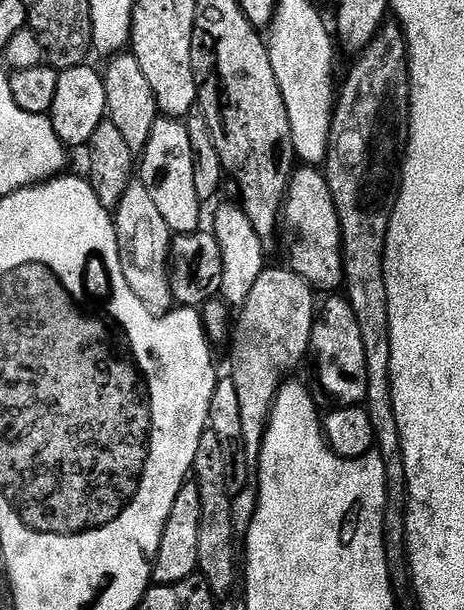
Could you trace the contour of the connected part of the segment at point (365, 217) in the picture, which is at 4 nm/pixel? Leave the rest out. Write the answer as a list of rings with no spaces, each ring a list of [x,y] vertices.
[[[397,24],[383,25],[355,58],[358,59],[354,67],[347,72],[343,82],[341,79],[336,94],[324,173],[336,204],[336,216],[340,220],[344,296],[356,314],[356,324],[360,326],[360,337],[364,340],[368,374],[364,408],[368,412],[368,420],[372,420],[377,457],[384,460],[386,560],[390,563],[390,581],[395,587],[402,588],[408,582],[408,566],[404,561],[406,473],[390,383],[388,292],[384,280],[386,233],[398,196],[400,163],[410,128],[410,61],[406,55],[406,38],[402,34],[402,27]]]

